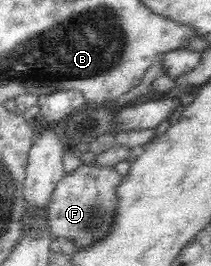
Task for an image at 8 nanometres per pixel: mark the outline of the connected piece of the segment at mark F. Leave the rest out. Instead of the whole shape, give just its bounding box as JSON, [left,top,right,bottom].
[47,164,121,249]

